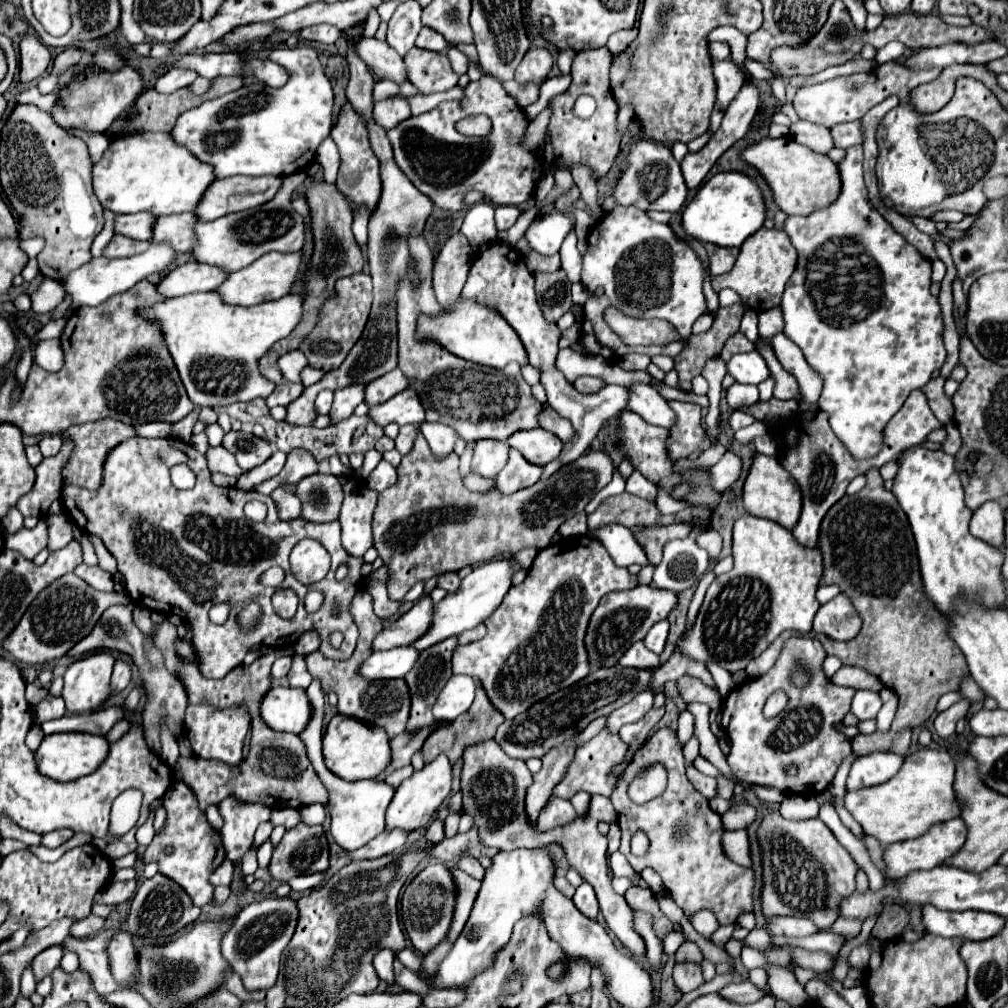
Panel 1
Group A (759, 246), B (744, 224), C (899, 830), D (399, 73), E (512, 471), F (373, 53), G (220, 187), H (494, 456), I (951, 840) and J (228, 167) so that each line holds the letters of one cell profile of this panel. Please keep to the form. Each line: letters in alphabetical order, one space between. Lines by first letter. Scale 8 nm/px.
A
B
C
D F
E
G
H
I
J

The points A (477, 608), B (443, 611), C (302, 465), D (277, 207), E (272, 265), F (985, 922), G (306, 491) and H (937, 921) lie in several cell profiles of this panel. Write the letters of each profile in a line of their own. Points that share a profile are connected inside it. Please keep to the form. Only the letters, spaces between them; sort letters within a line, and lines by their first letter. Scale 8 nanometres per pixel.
A B
C
D
E
F H
G

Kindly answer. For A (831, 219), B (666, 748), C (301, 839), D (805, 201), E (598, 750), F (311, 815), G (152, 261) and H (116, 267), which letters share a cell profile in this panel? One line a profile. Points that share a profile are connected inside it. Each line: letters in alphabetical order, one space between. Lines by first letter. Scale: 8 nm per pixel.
A
B
C
D
E
F
G H

